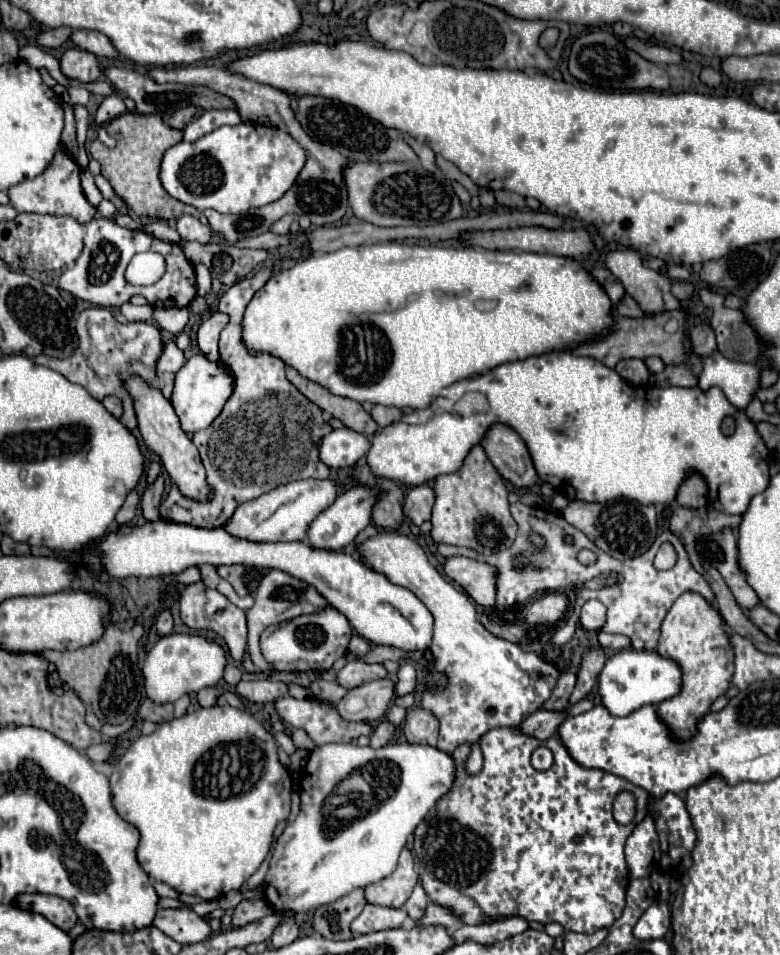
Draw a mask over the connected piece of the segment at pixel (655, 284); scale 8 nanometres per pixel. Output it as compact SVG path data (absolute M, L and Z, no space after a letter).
M615 250L605 254L605 266L621 280L625 292L631 294L647 314L657 314L673 308L681 308L681 302L673 298L669 278L645 268L641 254L635 250Z

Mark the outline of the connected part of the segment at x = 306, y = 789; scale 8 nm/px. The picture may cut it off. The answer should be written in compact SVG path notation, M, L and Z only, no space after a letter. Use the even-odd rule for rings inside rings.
M325 744L311 750L301 782L301 812L293 824L289 824L275 844L275 852L265 878L265 898L273 910L305 912L319 904L329 904L345 896L355 888L379 882L395 870L399 852L403 850L407 836L413 834L417 824L427 816L431 808L453 788L455 760L449 752L443 752L427 744L387 744L379 750L371 746L361 748L355 744ZM349 778L349 794L333 794L335 786ZM333 794L333 820L329 822L323 812L325 800Z

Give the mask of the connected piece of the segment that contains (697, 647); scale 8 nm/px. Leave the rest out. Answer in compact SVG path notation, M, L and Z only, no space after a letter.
M683 592L661 624L661 638L657 652L665 658L675 660L683 670L683 688L677 696L661 702L657 714L669 724L679 738L691 738L699 716L709 712L711 704L727 692L733 676L735 652L731 636L725 630L725 622L719 610L709 604L699 592Z

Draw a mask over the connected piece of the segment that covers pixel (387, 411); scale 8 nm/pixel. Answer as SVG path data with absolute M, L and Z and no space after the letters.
M375 404L373 410L371 410L371 416L373 420L383 428L387 424L393 424L393 422L399 422L401 420L401 410L395 408L395 406L383 406L383 404Z

